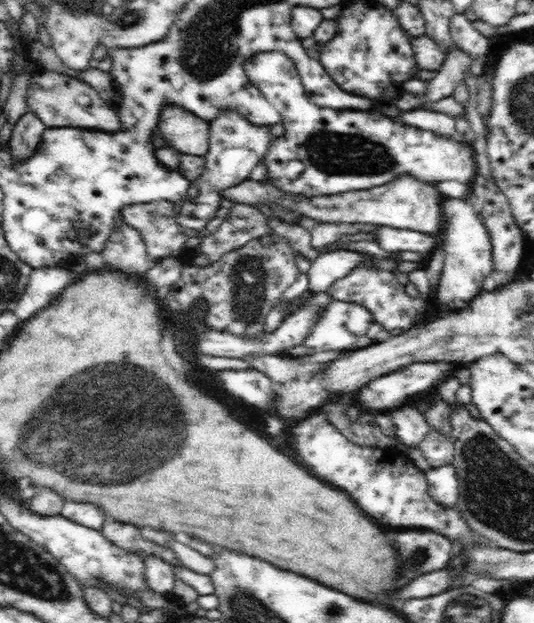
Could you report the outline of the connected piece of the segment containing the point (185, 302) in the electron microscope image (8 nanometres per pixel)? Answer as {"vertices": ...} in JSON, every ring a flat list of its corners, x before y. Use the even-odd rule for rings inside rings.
{"vertices":[[275,234,265,235,227,252,212,264,183,266,180,278,166,291,158,292,157,298,163,309,181,316,189,313,197,305,196,302,206,302,208,310,200,322,203,328,258,338,266,333,266,315,281,298,282,293,298,278,296,254,286,238]]}

